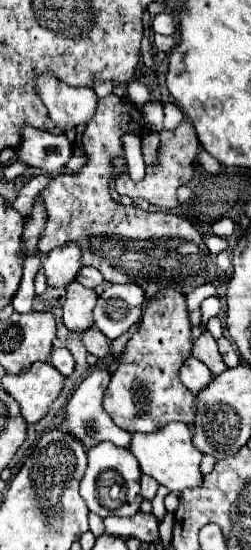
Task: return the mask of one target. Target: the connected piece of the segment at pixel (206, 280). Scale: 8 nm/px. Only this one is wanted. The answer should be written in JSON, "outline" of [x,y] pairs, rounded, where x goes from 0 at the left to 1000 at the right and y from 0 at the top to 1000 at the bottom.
{"outline":[[[434,171],[386,189],[378,215],[339,229],[323,258],[347,298],[307,316],[243,316],[163,345],[187,378],[187,415],[155,455],[187,462],[259,440],[307,440],[331,451],[331,480],[386,487],[442,516],[546,516],[586,538],[657,524],[761,531],[809,516],[880,516],[857,465],[809,444],[793,418],[705,389],[578,385],[530,375],[490,375],[442,360],[442,335],[474,305],[442,295],[498,287],[490,247],[586,240],[562,200],[498,178]]]}

